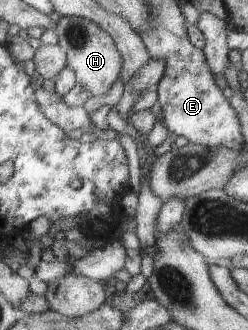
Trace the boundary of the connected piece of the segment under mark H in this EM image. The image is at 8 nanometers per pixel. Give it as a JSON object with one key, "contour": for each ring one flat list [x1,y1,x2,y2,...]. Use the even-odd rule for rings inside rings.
{"contour":[[65,16,59,19,55,26,55,33,58,36,59,46,63,47,65,54,68,56,68,67,77,75,77,82,85,90,89,90,93,96,104,96,105,93,115,84,117,79,121,79,122,68,124,65,123,55,117,46,116,39,97,22,85,17]]}

